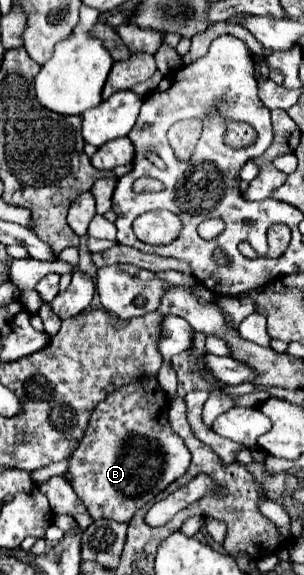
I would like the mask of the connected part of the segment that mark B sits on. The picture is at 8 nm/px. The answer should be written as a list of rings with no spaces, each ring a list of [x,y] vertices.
[[[138,378],[118,388],[116,392],[108,394],[106,400],[102,400],[94,408],[88,428],[78,448],[74,450],[74,456],[70,458],[70,470],[68,470],[72,474],[74,492],[86,504],[94,520],[106,518],[106,520],[130,524],[136,510],[140,510],[150,500],[154,500],[156,494],[160,494],[164,488],[168,488],[174,480],[184,476],[184,472],[188,470],[192,456],[184,440],[176,436],[176,432],[172,432],[168,424],[168,408],[170,402],[156,378]]]

